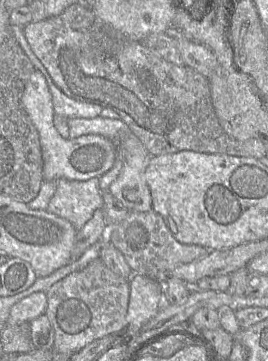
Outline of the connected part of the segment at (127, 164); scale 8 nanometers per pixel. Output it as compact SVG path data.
M132 132L116 144L123 158L123 168L108 191L129 211L147 212L152 209L152 199L144 173L152 156Z

